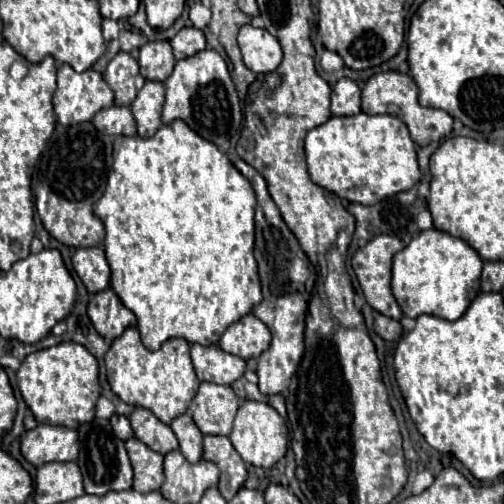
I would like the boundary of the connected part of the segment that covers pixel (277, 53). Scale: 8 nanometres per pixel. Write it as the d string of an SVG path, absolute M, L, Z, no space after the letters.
M245 25L239 31L239 49L243 55L243 63L247 69L259 75L273 73L281 63L281 45L279 41L265 29Z

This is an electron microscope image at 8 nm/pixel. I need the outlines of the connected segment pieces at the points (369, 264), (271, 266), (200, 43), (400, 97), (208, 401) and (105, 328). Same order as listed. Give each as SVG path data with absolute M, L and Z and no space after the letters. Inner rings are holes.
M379 235L379 237L371 239L365 247L357 249L353 259L351 259L351 267L353 267L353 271L355 271L357 279L359 279L359 285L363 289L363 295L365 295L367 303L375 311L379 311L379 313L383 313L383 315L387 315L391 319L401 319L403 317L403 313L401 313L393 293L391 293L391 259L401 249L403 249L401 239L397 239L393 235Z
M237 159L233 165L243 173L243 177L247 177L247 181L251 183L251 187L257 195L255 227L257 227L259 239L255 243L257 245L255 257L257 257L257 263L259 263L263 301L253 309L253 315L257 319L261 319L273 335L271 347L259 357L257 377L259 377L259 391L263 395L277 395L277 393L287 391L289 381L291 381L293 373L297 371L297 365L299 365L299 361L303 357L303 351L305 351L305 347L303 347L303 329L305 329L305 311L307 311L309 293L307 293L303 283L291 281L291 275L289 275L293 259L297 259L297 257L303 259L303 255L301 255L299 243L295 243L295 235L285 225L283 217L277 211L277 205L273 203L271 195L267 193L265 179L251 165L247 165L243 159ZM283 239L289 239L289 243L283 243Z
M183 27L169 43L173 47L175 59L187 59L187 57L191 57L197 51L203 51L207 47L203 31L195 29L195 27Z
M385 71L385 73L377 73L373 75L363 91L361 91L361 99L363 99L363 105L361 105L361 111L367 113L367 115L393 115L397 119L401 119L407 127L409 127L409 133L411 133L411 139L423 147L423 145L429 145L433 141L443 141L451 135L451 129L453 129L453 117L441 109L429 109L429 107L421 107L419 101L417 101L417 85L415 81L409 77L409 75L403 75L399 71Z
M201 383L187 415L193 417L203 435L229 435L237 407L237 395L229 385Z
M111 289L99 291L89 301L87 315L89 315L93 327L97 329L97 333L107 343L117 339L127 327L133 327L137 323L135 315L119 301L119 297Z

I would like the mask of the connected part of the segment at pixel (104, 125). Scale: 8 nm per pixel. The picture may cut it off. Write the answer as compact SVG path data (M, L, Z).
M113 105L109 109L99 111L93 117L93 125L97 127L97 131L111 135L111 137L119 137L119 135L133 137L133 135L137 135L135 119L133 119L129 107L115 107Z

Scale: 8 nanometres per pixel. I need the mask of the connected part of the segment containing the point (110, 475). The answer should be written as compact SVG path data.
M93 419L91 423L81 425L77 431L81 435L81 451L79 451L77 465L79 465L81 473L83 473L85 493L89 493L89 495L105 495L109 491L131 489L131 485L133 485L131 463L129 463L123 441L113 435L109 421L107 419Z

